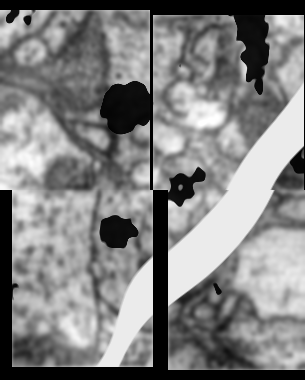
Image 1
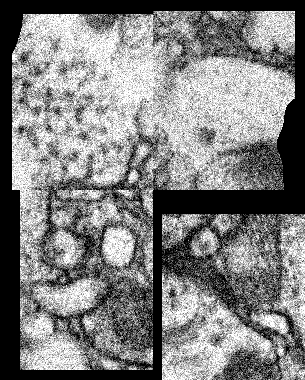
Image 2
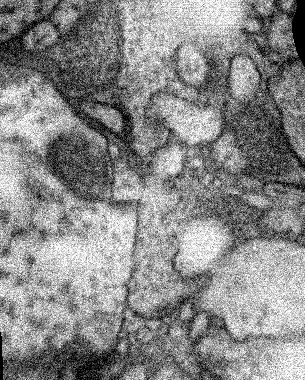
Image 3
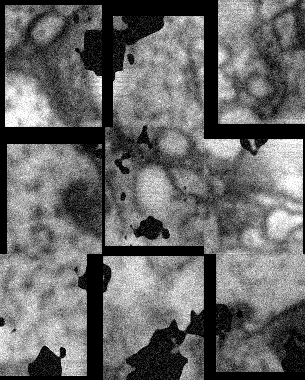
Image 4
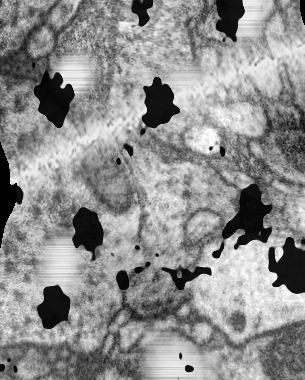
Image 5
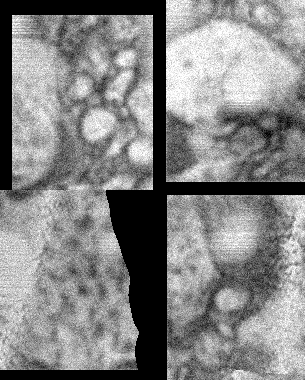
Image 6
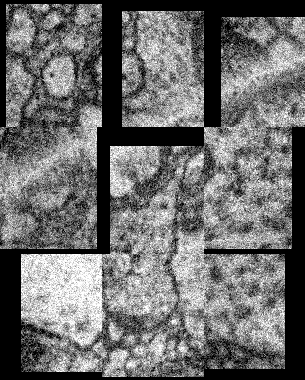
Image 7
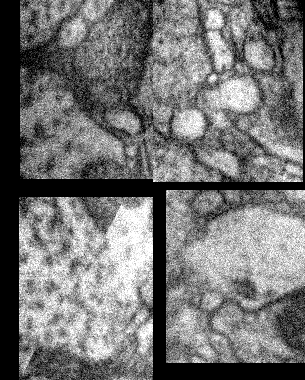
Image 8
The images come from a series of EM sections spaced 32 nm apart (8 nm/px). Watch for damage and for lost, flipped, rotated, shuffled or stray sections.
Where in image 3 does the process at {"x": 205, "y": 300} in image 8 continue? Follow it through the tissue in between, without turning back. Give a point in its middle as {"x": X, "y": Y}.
{"x": 197, "y": 330}

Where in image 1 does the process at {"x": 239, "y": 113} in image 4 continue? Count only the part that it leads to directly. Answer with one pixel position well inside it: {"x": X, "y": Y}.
{"x": 195, "y": 114}

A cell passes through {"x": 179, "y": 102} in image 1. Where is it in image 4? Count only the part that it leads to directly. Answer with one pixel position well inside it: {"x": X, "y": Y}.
{"x": 224, "y": 90}

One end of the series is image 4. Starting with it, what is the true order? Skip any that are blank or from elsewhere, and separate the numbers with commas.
4, 6, 8, 5, 2, 7, 3, 1

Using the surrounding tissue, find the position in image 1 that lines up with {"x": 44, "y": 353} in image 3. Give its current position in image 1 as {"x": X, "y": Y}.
{"x": 25, "y": 341}

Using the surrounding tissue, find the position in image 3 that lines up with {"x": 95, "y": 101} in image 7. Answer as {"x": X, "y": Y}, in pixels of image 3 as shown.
{"x": 208, "y": 102}

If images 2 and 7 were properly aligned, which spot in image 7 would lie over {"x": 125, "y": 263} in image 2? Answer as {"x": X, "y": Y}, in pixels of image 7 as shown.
{"x": 51, "y": 94}

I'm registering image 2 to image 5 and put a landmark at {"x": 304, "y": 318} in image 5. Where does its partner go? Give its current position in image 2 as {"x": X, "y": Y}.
{"x": 267, "y": 137}

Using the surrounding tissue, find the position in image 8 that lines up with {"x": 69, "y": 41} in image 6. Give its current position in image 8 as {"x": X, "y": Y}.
{"x": 266, "y": 13}

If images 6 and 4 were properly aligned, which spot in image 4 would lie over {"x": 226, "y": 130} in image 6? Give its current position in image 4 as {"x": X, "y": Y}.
{"x": 251, "y": 326}

